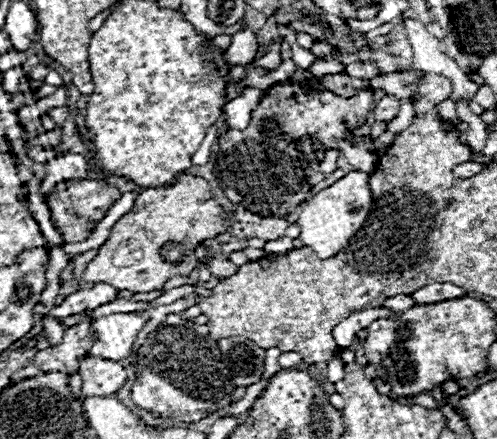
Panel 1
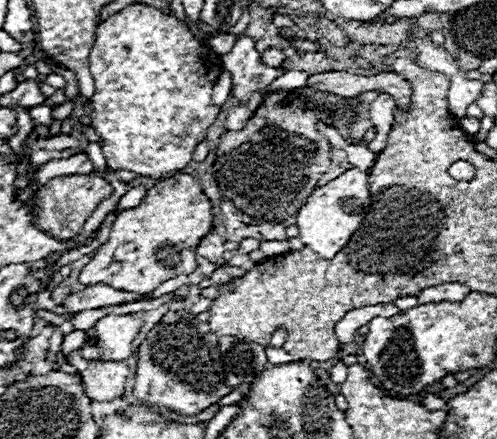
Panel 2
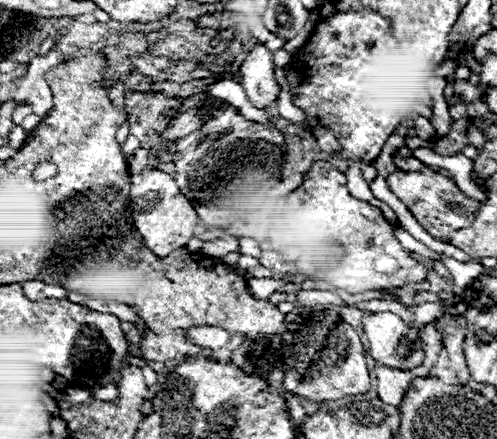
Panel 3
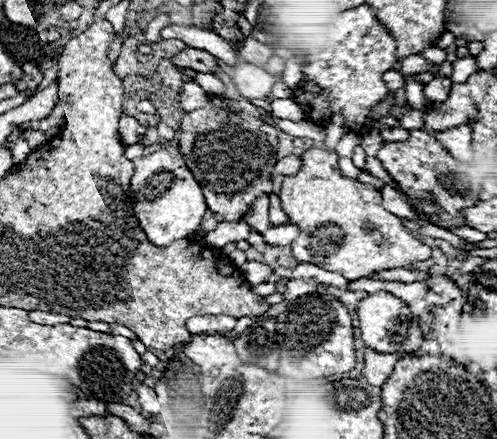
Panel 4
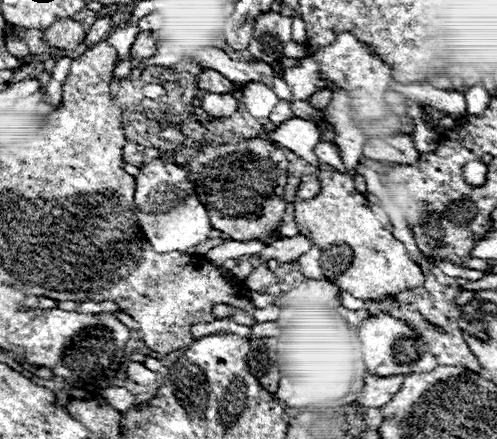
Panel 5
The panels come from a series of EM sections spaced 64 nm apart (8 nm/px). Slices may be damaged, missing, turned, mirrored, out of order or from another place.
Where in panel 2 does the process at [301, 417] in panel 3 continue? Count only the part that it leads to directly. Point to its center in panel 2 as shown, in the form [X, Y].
[232, 398]

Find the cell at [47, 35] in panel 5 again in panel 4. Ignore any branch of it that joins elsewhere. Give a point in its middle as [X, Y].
[69, 11]

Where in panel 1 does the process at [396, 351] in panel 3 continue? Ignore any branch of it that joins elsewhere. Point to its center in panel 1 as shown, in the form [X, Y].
[111, 337]

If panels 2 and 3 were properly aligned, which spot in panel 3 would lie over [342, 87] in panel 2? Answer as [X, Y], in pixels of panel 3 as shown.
[156, 94]

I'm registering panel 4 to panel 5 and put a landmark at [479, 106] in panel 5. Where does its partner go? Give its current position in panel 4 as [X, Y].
[468, 72]

